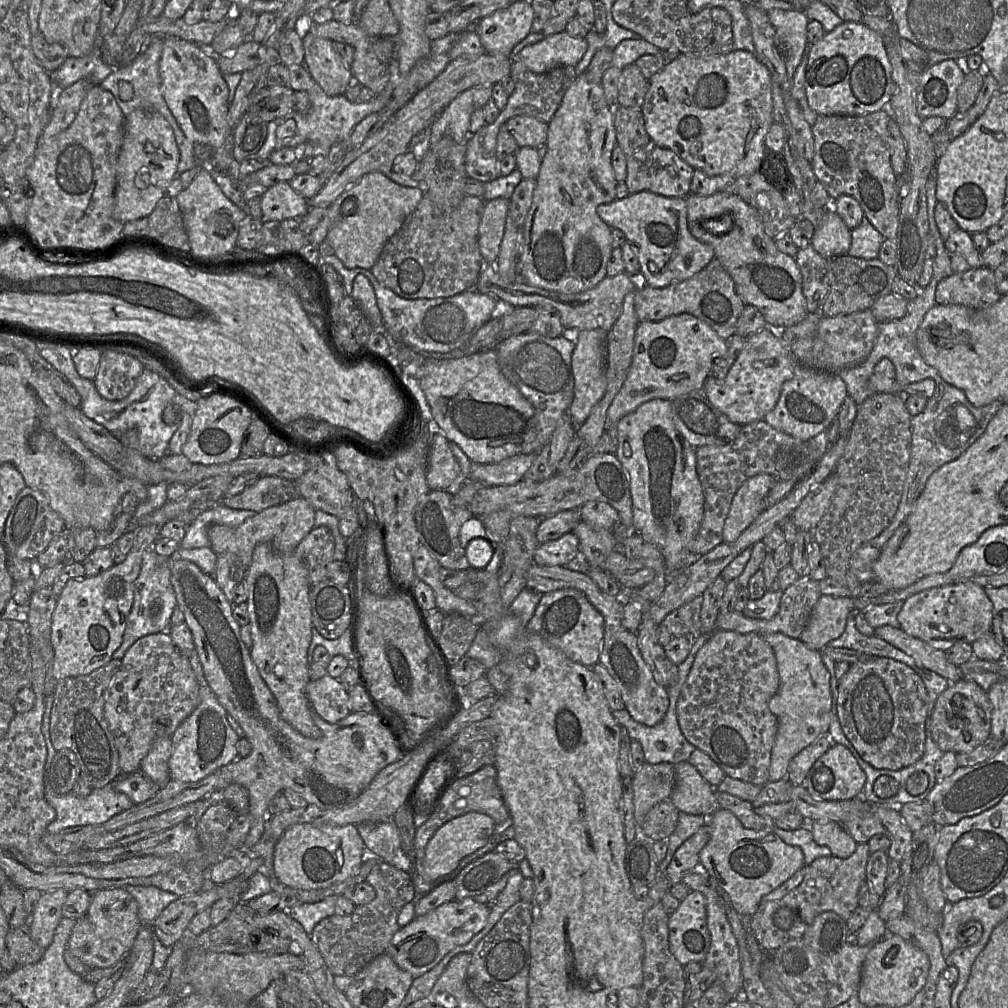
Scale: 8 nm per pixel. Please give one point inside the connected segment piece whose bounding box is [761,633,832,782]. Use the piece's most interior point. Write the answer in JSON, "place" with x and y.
{"place":[802,705]}

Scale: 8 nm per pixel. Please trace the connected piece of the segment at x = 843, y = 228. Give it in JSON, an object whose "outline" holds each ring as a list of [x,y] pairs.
{"outline":[[[833,207],[827,210],[824,222],[816,228],[811,244],[827,260],[848,255],[851,246],[851,229]]]}

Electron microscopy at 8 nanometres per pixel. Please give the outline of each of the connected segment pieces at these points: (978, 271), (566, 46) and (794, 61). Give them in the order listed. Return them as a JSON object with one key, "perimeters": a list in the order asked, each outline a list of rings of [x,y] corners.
{"perimeters":[[[[987,266],[952,273],[937,285],[937,304],[960,304],[984,309],[996,303],[1002,295],[997,290],[994,269]]],[[[564,31],[524,47],[517,55],[517,60],[531,72],[542,74],[558,66],[577,65],[587,46],[585,38],[573,37]]],[[[773,9],[768,12],[775,29],[775,45],[784,60],[787,79],[793,79],[807,46],[809,18],[805,10]]]]}

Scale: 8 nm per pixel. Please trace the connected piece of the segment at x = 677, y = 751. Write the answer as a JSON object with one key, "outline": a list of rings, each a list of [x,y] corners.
{"outline":[[[715,628],[710,634],[699,634],[693,641],[687,658],[678,665],[677,680],[673,685],[667,688],[669,707],[661,722],[659,722],[655,726],[646,726],[633,720],[633,718],[625,708],[612,711],[613,717],[616,719],[621,727],[624,727],[627,730],[631,740],[636,740],[641,744],[646,763],[658,764],[662,762],[667,762],[675,765],[679,762],[688,761],[691,753],[696,749],[696,747],[685,738],[679,727],[677,719],[677,702],[682,687],[685,684],[694,663],[696,654],[702,648],[702,646],[712,637],[713,633],[716,630],[718,630],[718,628]]]}

